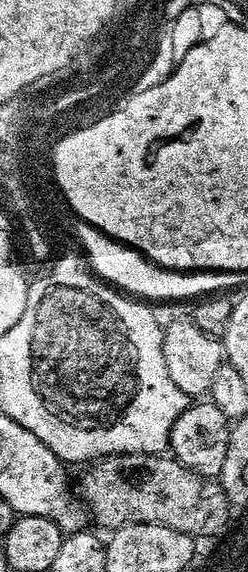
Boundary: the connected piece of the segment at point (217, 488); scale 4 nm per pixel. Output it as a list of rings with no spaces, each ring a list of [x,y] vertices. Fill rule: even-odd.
[[[109,454],[107,458],[99,458],[85,467],[86,475],[82,482],[86,485],[85,497],[90,497],[92,518],[102,526],[120,527],[128,522],[151,522],[164,524],[168,528],[176,528],[176,532],[189,534],[195,540],[210,538],[213,534],[221,535],[227,529],[226,521],[230,518],[232,507],[226,499],[222,483],[197,474],[194,470],[166,454]]]

